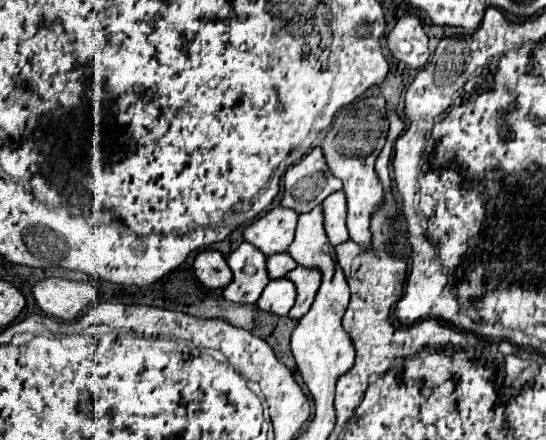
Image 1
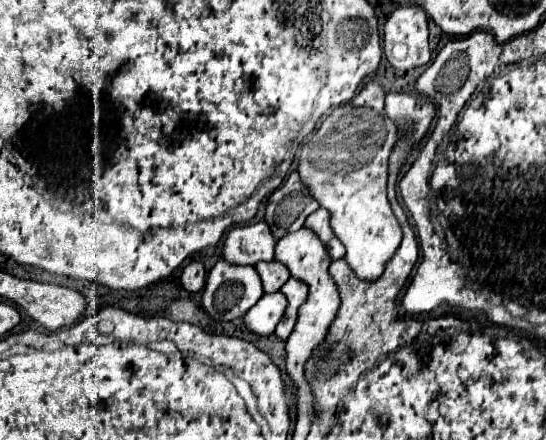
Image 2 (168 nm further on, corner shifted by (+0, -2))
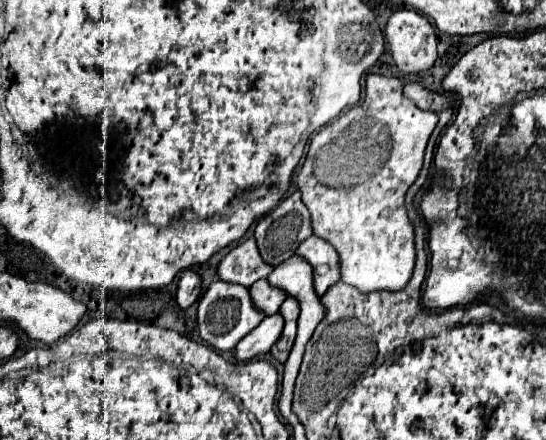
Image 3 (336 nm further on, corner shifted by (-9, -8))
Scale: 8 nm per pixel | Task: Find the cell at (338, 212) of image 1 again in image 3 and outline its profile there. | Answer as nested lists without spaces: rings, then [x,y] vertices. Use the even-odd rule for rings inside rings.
[[[310,236],[306,238],[296,254],[306,258],[312,268],[314,268],[314,288],[318,290],[318,296],[322,296],[334,282],[340,280],[340,262],[338,262],[338,252],[336,248],[326,242],[320,236]]]

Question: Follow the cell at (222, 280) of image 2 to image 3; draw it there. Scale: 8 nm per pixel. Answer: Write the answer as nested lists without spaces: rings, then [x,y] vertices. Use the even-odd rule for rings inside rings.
[[[218,280],[218,282],[212,282],[200,298],[198,332],[206,344],[226,352],[226,350],[232,350],[250,330],[254,330],[264,320],[264,316],[266,314],[254,306],[250,290],[246,286]]]

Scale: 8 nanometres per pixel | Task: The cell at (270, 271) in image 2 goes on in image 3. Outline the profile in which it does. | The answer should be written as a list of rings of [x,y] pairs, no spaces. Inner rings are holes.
[[[266,278],[254,282],[254,286],[250,286],[250,294],[252,294],[252,298],[254,298],[254,304],[256,304],[260,310],[264,310],[264,314],[268,314],[268,316],[270,316],[270,314],[276,314],[276,312],[280,310],[282,302],[284,302],[286,296],[288,296],[284,290],[272,286]]]

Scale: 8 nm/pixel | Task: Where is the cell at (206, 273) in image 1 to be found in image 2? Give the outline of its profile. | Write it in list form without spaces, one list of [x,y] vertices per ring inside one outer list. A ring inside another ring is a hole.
[[[189,262],[181,274],[181,288],[187,292],[201,292],[205,286],[205,268],[201,262]]]

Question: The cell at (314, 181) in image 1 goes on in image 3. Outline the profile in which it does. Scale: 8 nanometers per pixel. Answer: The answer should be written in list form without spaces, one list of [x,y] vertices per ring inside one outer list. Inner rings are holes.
[[[292,192],[286,200],[282,200],[272,212],[268,212],[266,216],[262,216],[256,224],[256,230],[254,230],[254,236],[256,236],[256,242],[258,242],[258,250],[262,254],[262,258],[266,262],[270,262],[272,266],[278,266],[280,262],[284,262],[286,258],[290,258],[296,250],[298,250],[298,244],[312,234],[312,226],[310,226],[310,212],[306,210],[302,198],[300,198],[300,192]]]

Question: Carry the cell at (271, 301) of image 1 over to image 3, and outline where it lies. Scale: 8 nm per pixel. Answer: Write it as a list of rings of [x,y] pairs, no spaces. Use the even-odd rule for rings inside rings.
[[[280,312],[266,316],[258,328],[248,332],[238,344],[236,344],[236,360],[250,360],[258,354],[270,352],[270,348],[276,344],[284,330],[284,318]]]

